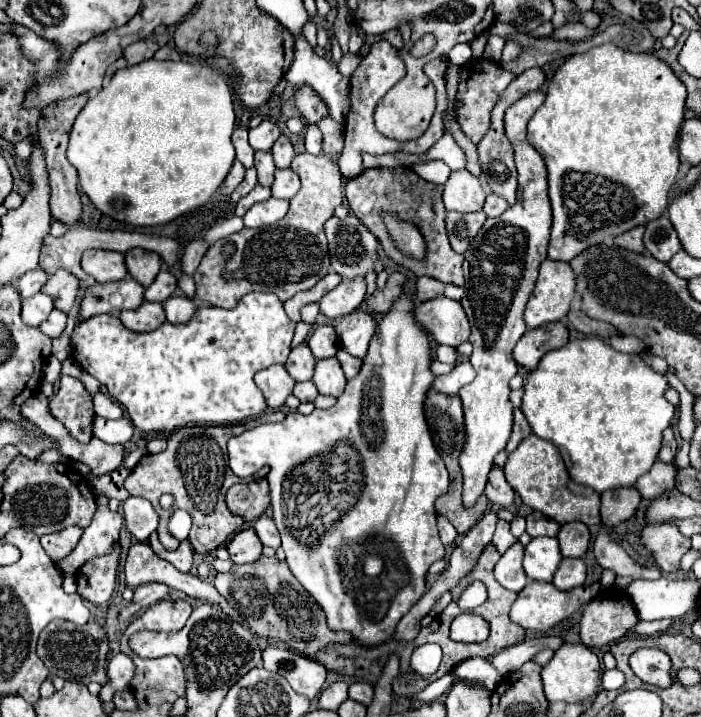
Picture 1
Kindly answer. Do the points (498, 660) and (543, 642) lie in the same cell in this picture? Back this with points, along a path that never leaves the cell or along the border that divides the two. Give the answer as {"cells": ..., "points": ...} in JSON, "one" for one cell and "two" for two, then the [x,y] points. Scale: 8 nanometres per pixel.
{"cells":"one","points":[[520,652]]}

